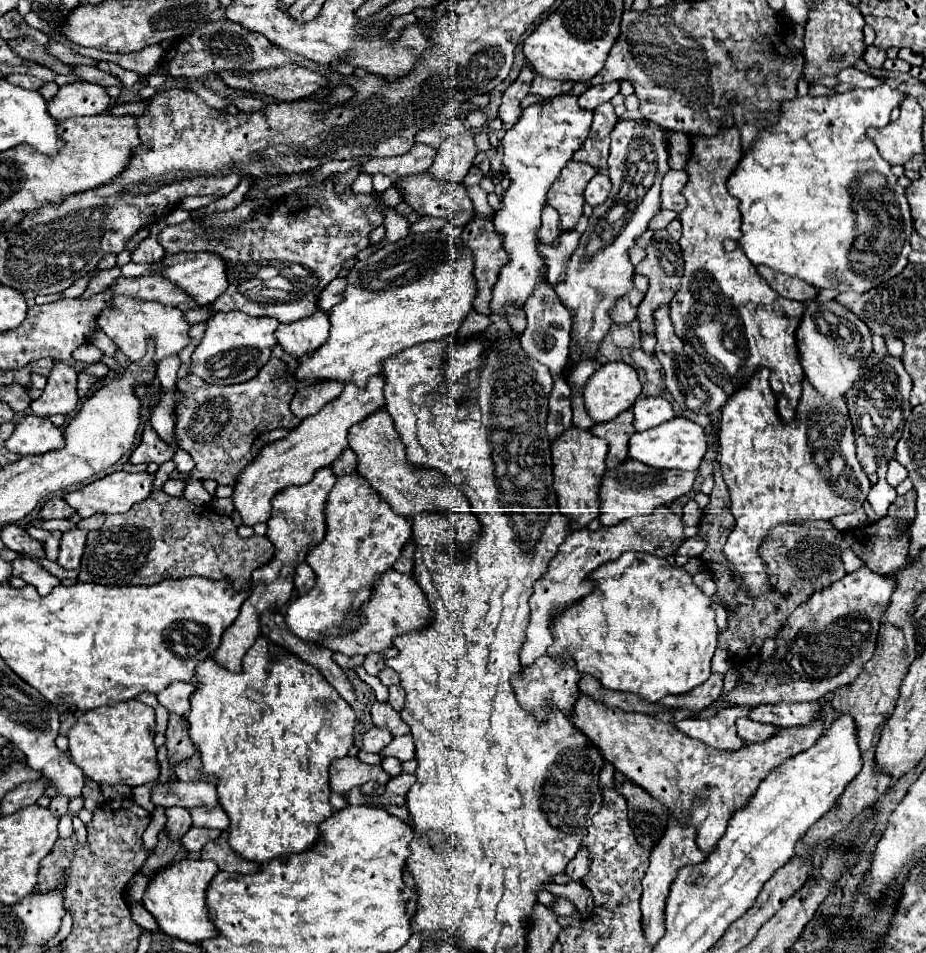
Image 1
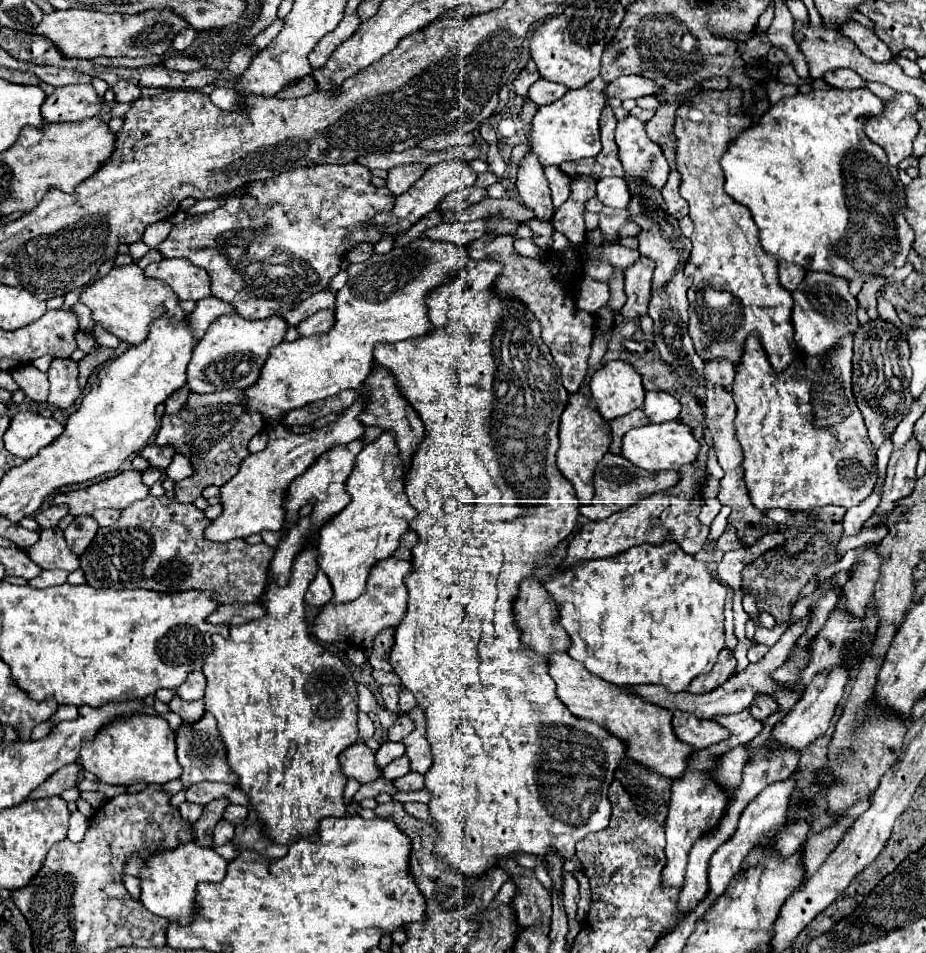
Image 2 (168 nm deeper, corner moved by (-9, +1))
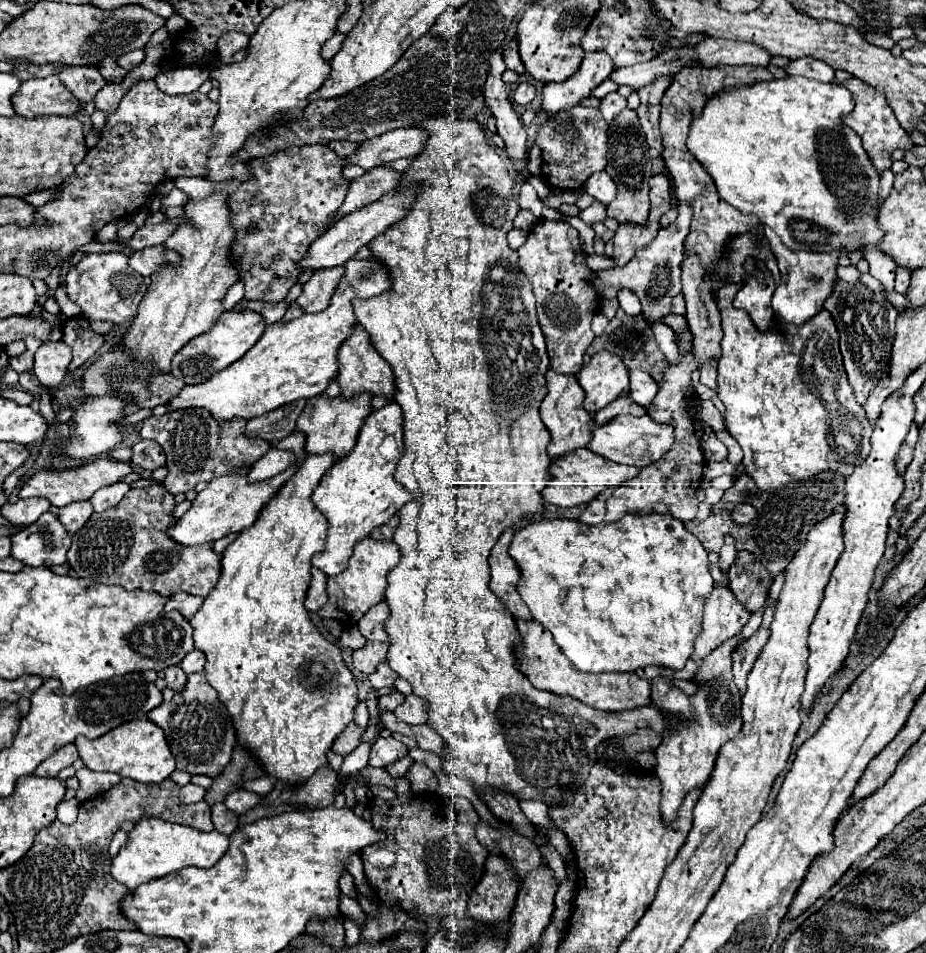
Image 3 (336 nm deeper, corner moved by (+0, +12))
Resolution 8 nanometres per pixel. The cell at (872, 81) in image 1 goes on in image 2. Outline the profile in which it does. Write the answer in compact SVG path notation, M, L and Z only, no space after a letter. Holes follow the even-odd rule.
M832 70L828 74L824 74L824 80L834 86L834 88L842 88L842 90L850 90L850 88L862 88L866 84L866 80L856 74L854 70Z

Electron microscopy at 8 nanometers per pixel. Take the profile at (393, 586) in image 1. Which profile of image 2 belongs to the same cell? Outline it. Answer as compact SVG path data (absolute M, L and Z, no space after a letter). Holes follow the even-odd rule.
M396 558L380 560L370 570L366 592L360 598L352 600L350 604L328 604L322 608L322 612L314 620L314 628L312 628L314 636L320 642L346 642L354 648L370 650L376 636L382 630L396 628L402 622L406 614L406 600L408 600L404 578L412 570L414 570L412 564L404 560L396 560Z

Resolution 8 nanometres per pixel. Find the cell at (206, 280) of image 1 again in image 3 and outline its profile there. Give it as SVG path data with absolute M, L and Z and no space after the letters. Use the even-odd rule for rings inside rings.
M157 245L157 247L147 247L143 251L135 251L131 257L129 257L129 263L131 267L143 275L143 277L149 277L151 273L155 273L161 263L165 261L171 261L171 263L177 263L179 261L179 255L175 251L167 251L165 247Z

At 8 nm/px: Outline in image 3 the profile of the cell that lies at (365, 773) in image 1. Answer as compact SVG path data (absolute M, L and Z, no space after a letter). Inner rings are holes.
M353 721L343 729L343 733L335 739L335 743L333 743L333 751L335 753L339 753L339 755L347 755L347 753L351 753L357 745L359 745L359 739L361 739L361 733L363 733L363 729L359 727L359 725L355 725Z

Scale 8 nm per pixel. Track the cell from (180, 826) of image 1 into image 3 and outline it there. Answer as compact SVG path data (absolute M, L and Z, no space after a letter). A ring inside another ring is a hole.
M189 783L189 785L185 785L185 787L181 787L181 799L183 799L183 803L197 803L197 801L201 801L203 799L203 795L205 795L205 789L203 787L197 787L197 785L193 785L193 783Z

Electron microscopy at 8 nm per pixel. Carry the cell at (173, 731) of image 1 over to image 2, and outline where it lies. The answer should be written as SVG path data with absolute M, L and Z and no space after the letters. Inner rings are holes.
M176 696L168 706L170 706L170 710L172 710L174 714L178 714L178 716L182 718L182 722L186 722L186 724L198 722L198 720L202 718L202 714L204 714L204 702L202 702L202 700L200 700L200 702L184 702L184 700L180 700L180 698Z

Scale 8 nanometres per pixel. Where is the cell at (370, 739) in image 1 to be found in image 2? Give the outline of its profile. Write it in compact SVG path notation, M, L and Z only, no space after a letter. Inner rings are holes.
M402 714L402 716L398 716L398 720L394 722L394 726L392 726L386 734L388 734L388 740L400 742L400 740L402 740L404 736L408 736L412 730L414 730L414 722L410 720L408 714Z

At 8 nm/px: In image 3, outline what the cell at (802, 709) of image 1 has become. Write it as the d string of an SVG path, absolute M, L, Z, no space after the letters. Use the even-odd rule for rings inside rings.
M759 627L749 639L745 639L743 643L739 643L733 653L731 653L731 659L733 659L733 677L735 677L735 683L737 687L741 689L741 693L745 691L745 679L759 655L759 649L763 647L763 643L767 643L769 639L769 629L765 627Z

